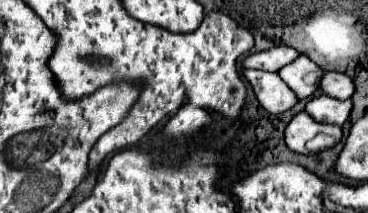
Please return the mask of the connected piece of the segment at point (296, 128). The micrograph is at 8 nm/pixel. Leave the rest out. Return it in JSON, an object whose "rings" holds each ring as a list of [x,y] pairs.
{"rings":[[[300,112],[292,118],[292,122],[286,126],[286,144],[290,150],[300,152],[300,154],[308,154],[306,150],[306,142],[310,138],[314,138],[318,132],[330,134],[336,140],[342,140],[342,128],[340,126],[332,126],[332,124],[322,124],[316,122],[312,116],[308,116],[308,112]]]}

